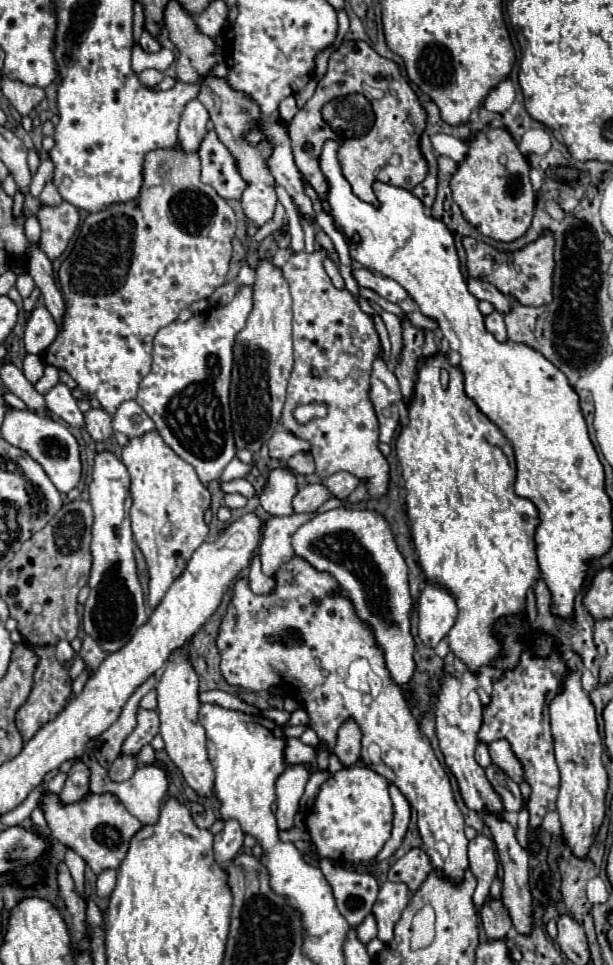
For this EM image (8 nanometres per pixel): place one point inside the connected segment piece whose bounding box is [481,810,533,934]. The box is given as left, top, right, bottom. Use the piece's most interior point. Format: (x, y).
(516, 896)

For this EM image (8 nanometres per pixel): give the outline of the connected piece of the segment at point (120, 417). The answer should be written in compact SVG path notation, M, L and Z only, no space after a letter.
M127 400L123 402L117 412L113 414L112 428L115 432L125 434L127 438L143 436L149 430L155 428L151 418L145 414L145 410L137 404L137 400Z

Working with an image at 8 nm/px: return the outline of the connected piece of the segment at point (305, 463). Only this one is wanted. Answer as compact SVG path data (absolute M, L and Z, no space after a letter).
M299 452L299 454L295 454L293 458L289 458L287 462L285 462L295 474L303 474L303 476L309 476L309 474L313 474L313 466L315 466L315 462L313 462L313 458L311 458L311 454L309 452Z

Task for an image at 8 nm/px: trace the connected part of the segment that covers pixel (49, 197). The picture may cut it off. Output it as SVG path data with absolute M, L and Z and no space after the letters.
M49 182L49 184L47 184L45 188L43 188L43 192L41 192L41 196L39 196L39 200L41 200L41 202L43 202L45 206L59 206L59 204L63 202L53 182Z

